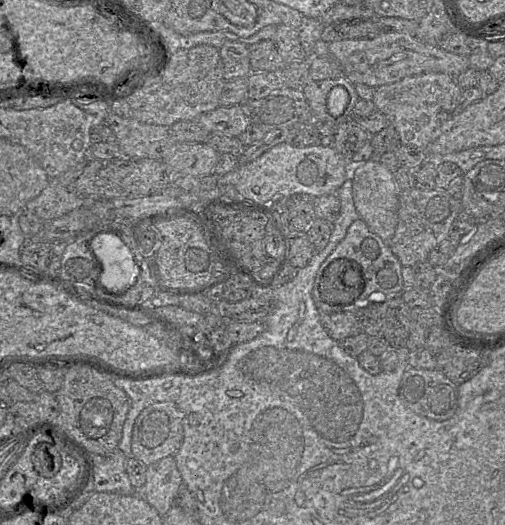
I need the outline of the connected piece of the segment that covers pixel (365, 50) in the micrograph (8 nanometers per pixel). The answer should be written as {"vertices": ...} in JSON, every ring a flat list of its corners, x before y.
{"vertices":[[381,32,371,38,334,41,329,43,329,53,339,62,343,75,350,82,373,88,426,73,445,73,457,77,470,68,468,56,447,52,438,45,421,41,414,34,399,32]]}

